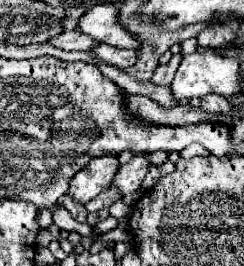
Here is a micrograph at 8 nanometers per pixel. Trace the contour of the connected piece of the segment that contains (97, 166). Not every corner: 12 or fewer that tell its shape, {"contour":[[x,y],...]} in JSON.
{"contour":[[102,155],[80,169],[68,187],[76,203],[88,203],[110,187],[116,155]]}

